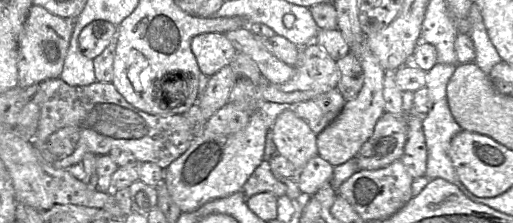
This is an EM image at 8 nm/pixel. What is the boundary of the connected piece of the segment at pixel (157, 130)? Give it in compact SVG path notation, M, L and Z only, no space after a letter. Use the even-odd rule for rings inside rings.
M55 78L40 83L39 89L41 91L41 105L38 126L34 138L30 142L46 162L58 169L67 170L80 164L86 153L101 156L109 154L113 148L118 148L132 153L139 163L152 162L165 170L189 148L195 139L191 126L183 115L159 116L143 112L127 102L112 82L96 81L87 86L69 86L60 78ZM68 126L78 130L79 139L70 155L56 160L46 148L46 141L50 135Z

